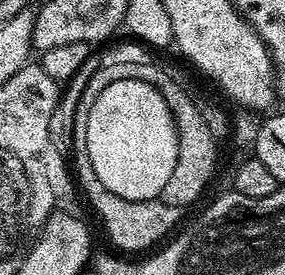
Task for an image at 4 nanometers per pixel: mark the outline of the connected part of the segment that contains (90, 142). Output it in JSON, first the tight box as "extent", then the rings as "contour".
{"extent":[86,80,176,200],"contour":[[[120,80],[106,86],[92,102],[86,145],[96,178],[125,200],[157,200],[176,167],[174,116],[160,92],[146,81]]]}

